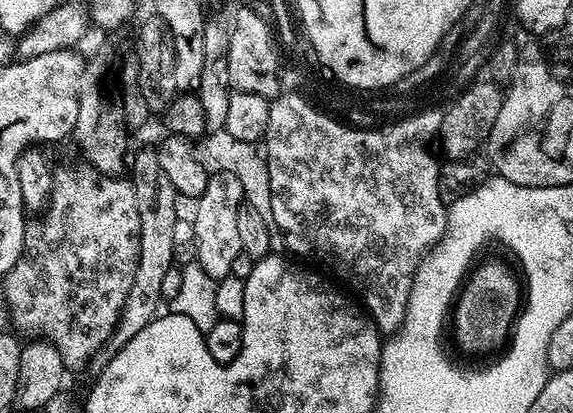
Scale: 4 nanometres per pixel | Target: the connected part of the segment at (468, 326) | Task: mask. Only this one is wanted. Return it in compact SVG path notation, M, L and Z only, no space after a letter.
M499 259L481 262L469 274L453 314L453 342L465 354L493 354L509 342L513 321L521 310L521 282Z

